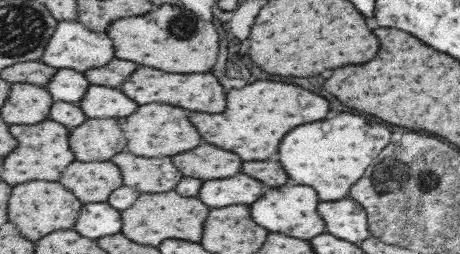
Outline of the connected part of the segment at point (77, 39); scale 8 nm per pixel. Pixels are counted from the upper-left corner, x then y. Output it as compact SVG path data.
M59 22L41 60L53 68L85 72L113 60L113 42L105 32L95 34L79 22Z

